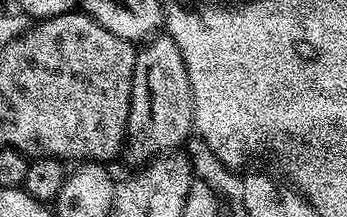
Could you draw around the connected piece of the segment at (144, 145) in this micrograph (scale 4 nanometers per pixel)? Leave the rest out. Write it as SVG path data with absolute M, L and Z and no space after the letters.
M153 36L136 54L126 134L126 157L128 153L132 161L153 162L179 150L193 133L192 88L182 51L178 51L178 43L174 43L172 37Z

